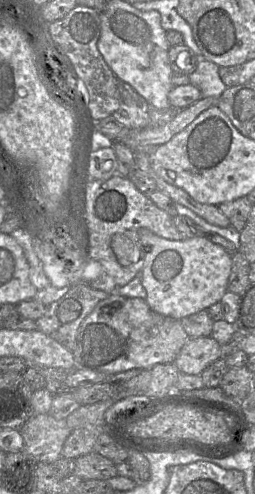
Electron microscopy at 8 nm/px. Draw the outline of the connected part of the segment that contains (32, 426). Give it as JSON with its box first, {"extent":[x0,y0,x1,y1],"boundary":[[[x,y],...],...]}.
{"extent":[20,413,73,463],"boundary":[[[49,413],[32,415],[20,428],[23,451],[38,463],[54,463],[61,457],[63,445],[73,431],[65,419],[55,419]]]}

